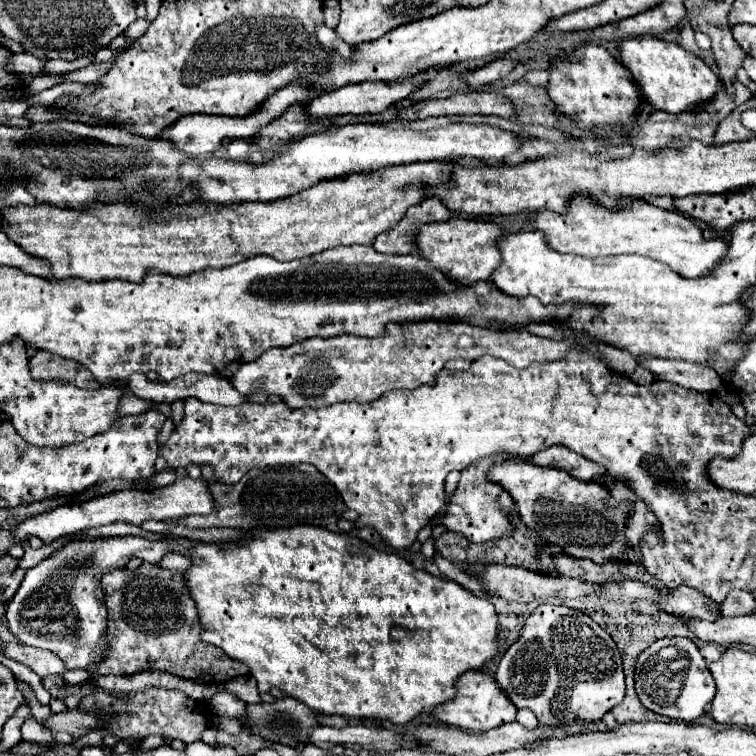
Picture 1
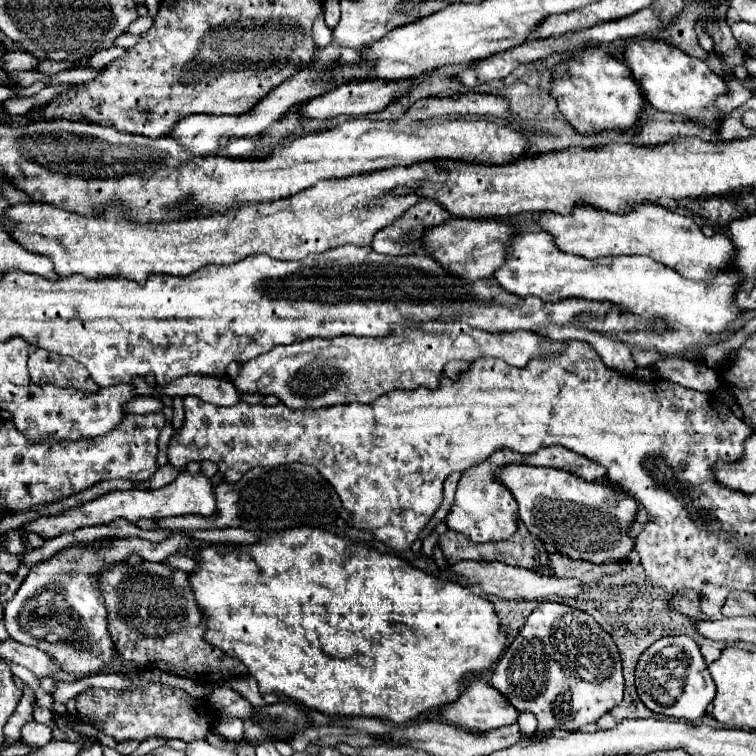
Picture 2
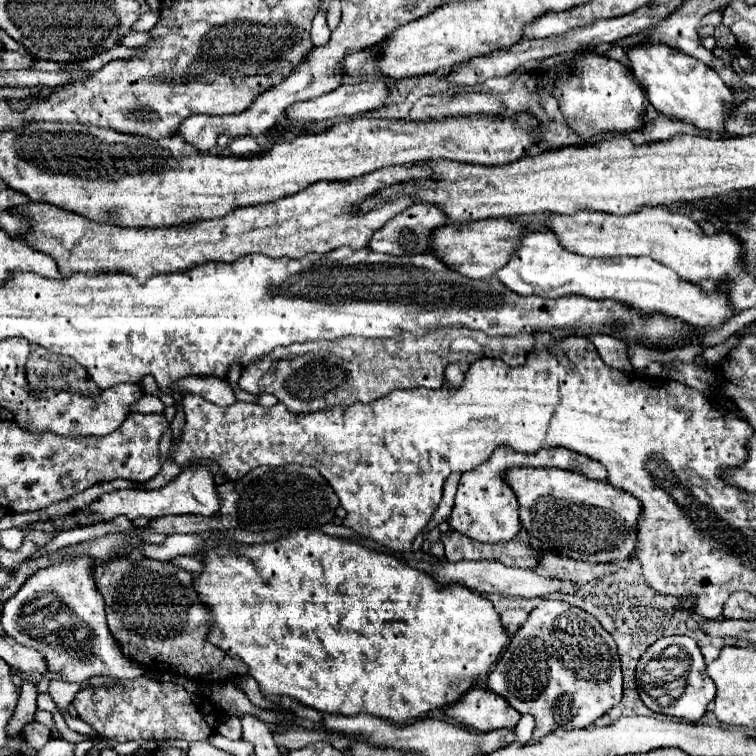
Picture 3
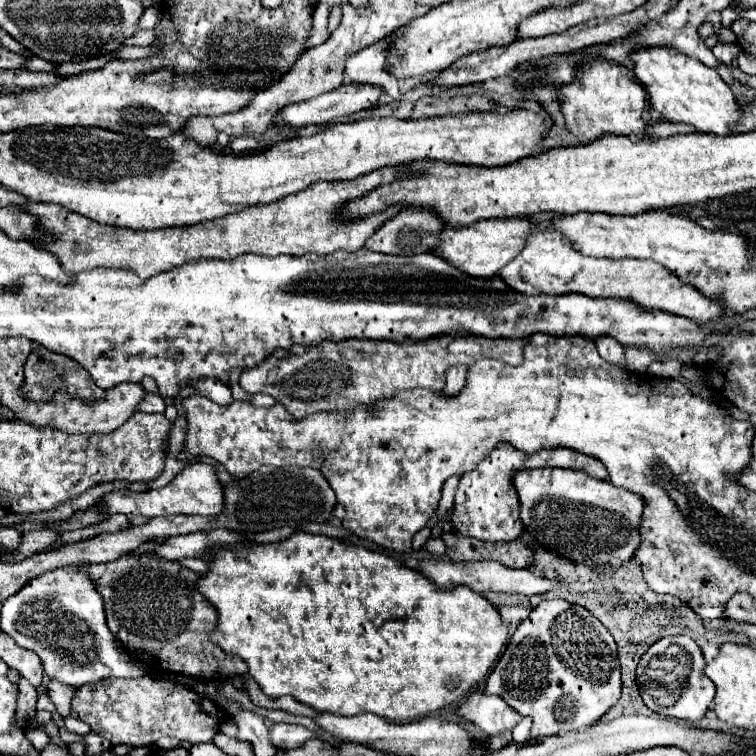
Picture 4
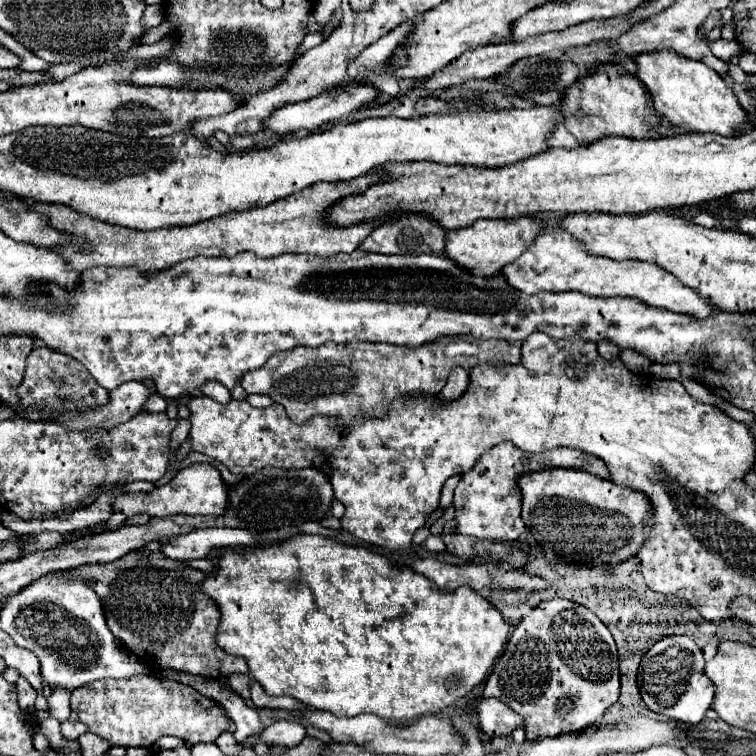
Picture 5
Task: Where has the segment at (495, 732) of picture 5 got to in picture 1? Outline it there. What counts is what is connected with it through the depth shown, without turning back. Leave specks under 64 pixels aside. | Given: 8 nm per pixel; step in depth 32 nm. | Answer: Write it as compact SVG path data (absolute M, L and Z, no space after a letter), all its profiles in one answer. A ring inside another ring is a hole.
M472 670L460 676L458 680L458 694L454 700L438 706L434 710L434 716L438 722L448 724L448 726L458 726L466 732L488 732L492 728L498 728L502 724L514 722L516 720L516 706L508 700L508 696L496 686L490 674Z

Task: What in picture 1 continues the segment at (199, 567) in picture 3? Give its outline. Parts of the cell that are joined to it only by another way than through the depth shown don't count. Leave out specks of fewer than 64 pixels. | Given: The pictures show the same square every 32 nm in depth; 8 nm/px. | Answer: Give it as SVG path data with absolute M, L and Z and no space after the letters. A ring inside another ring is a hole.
M170 552L162 558L160 562L162 568L170 568L170 570L178 570L178 572L186 572L190 566L192 566L192 560L184 554L176 554L176 552Z

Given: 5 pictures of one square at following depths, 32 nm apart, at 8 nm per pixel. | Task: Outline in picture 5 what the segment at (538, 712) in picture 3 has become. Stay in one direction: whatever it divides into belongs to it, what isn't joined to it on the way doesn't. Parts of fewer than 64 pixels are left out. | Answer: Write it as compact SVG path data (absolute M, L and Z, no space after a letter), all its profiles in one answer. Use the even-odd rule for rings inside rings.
M566 598L540 602L516 626L504 654L486 680L482 698L498 698L526 722L528 742L580 732L618 700L616 644L604 622Z

